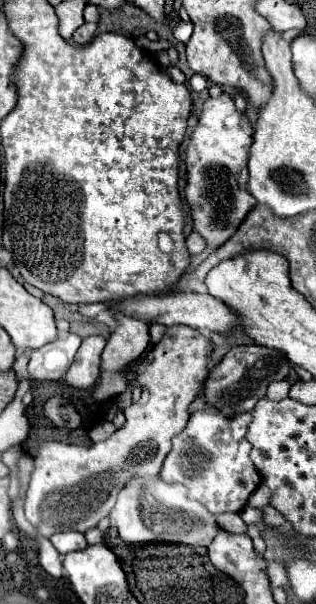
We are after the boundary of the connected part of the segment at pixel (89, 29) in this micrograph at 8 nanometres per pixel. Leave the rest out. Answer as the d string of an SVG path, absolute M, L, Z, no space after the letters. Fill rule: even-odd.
M83 23L75 33L73 33L73 41L79 43L79 45L85 45L93 39L95 35L95 29L97 29L97 23Z

